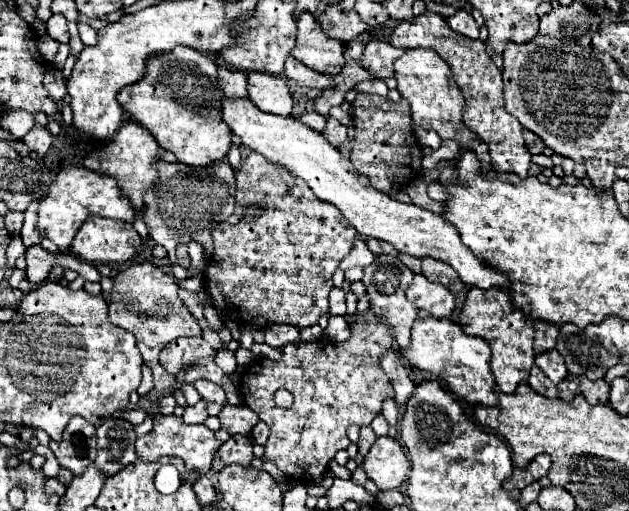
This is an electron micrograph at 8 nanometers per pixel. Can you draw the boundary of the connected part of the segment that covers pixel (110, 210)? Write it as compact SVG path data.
M67 166L57 174L55 184L51 186L49 194L39 202L39 232L41 236L53 240L59 250L69 250L73 236L81 228L81 224L91 216L113 218L133 224L135 218L141 214L135 206L131 206L129 198L121 192L119 184L105 174L81 168L81 166Z

